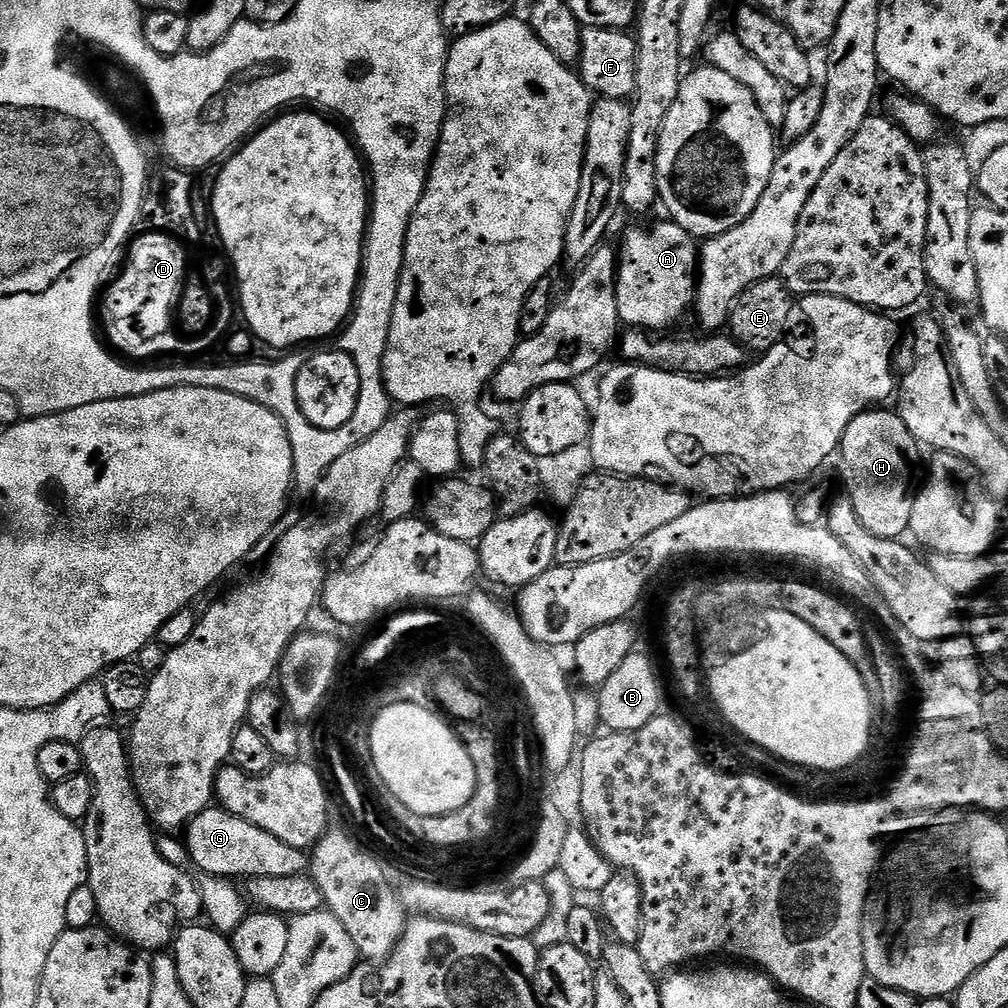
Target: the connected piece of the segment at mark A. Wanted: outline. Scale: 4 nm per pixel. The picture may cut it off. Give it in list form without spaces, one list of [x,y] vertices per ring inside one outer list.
[[[664,218],[664,221],[661,224],[652,224],[649,228],[632,228],[628,233],[624,236],[624,241],[621,244],[618,244],[618,267],[616,270],[616,301],[618,302],[618,314],[620,315],[621,325],[627,326],[628,328],[642,328],[645,330],[651,330],[657,334],[663,333],[665,330],[672,330],[668,328],[672,328],[676,323],[679,322],[680,319],[683,318],[684,315],[689,315],[690,309],[693,307],[695,298],[696,298],[696,281],[698,279],[698,240],[697,237],[691,236],[689,232],[686,230],[682,230],[682,226],[678,226],[677,224],[672,223],[671,219]]]

